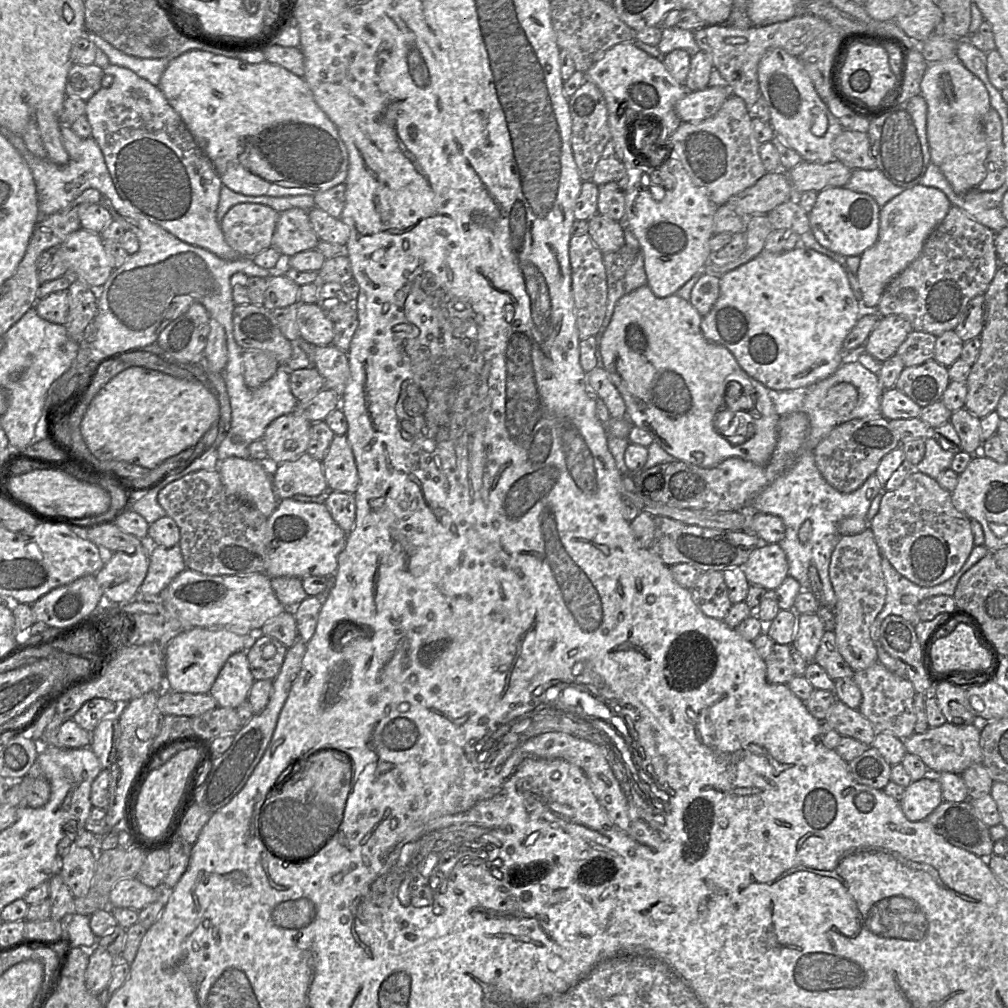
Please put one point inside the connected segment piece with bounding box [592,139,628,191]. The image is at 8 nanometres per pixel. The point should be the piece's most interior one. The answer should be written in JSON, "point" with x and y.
{"point":[609,170]}

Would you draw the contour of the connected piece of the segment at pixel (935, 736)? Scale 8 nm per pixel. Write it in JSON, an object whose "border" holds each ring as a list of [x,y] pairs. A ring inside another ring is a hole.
{"border":[[[944,723],[941,726],[928,728],[926,732],[913,733],[903,740],[907,753],[917,755],[925,763],[929,774],[951,772],[961,775],[970,766],[982,763],[980,746],[980,724],[954,725]]]}

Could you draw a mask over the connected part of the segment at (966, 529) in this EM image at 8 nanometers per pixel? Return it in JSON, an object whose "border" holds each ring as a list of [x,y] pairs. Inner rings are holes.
{"border":[[[912,471],[897,489],[883,494],[879,510],[868,528],[874,535],[880,555],[885,555],[899,574],[918,586],[933,587],[954,576],[970,555],[974,547],[970,520],[954,507],[951,492],[940,487],[930,476]]]}

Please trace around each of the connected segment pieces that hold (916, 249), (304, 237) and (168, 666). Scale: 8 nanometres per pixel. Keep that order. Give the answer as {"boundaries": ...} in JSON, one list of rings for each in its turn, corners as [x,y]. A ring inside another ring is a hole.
{"boundaries":[[[[917,184],[881,207],[877,241],[860,256],[856,273],[867,308],[877,308],[886,286],[919,256],[926,240],[946,217],[951,206],[941,190]]],[[[291,208],[279,213],[271,247],[283,255],[293,256],[315,249],[319,240],[311,225],[308,211]]],[[[194,627],[174,637],[164,649],[165,686],[175,692],[209,693],[227,659],[239,651],[247,651],[256,633],[239,635],[224,628]]]]}

